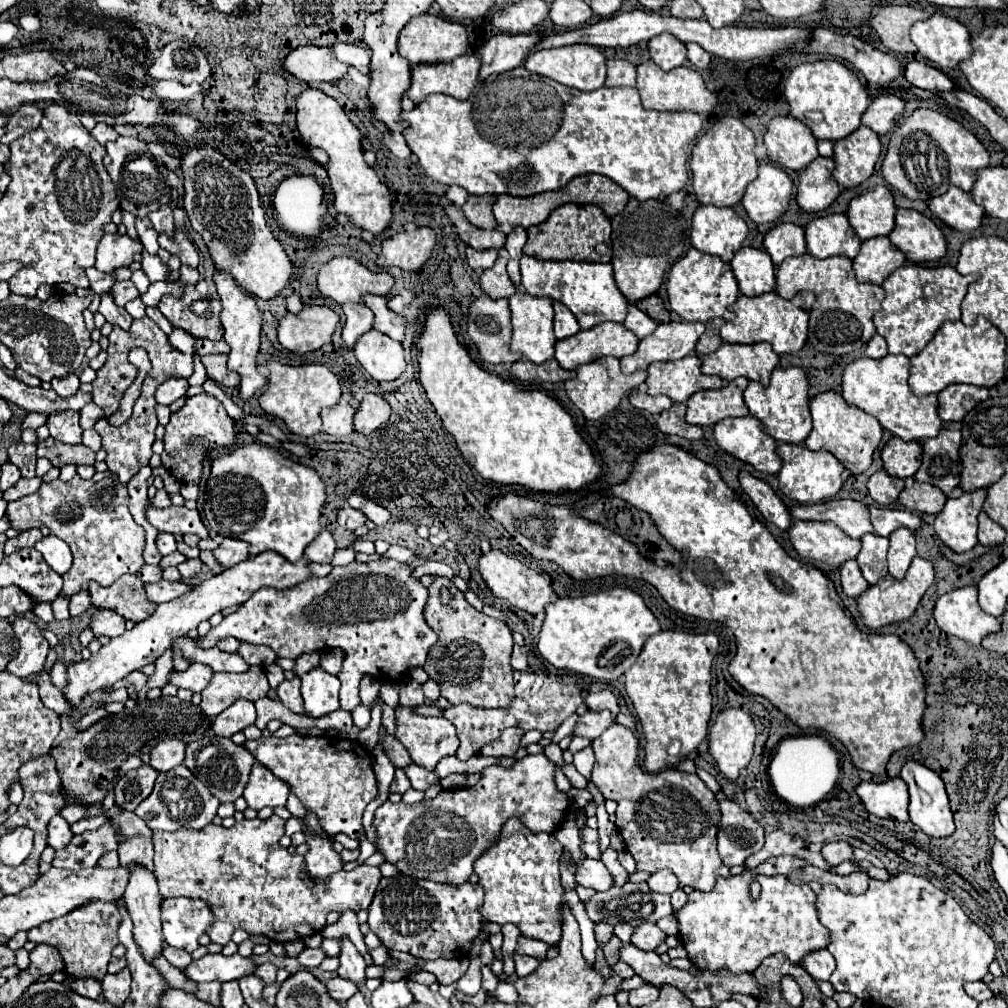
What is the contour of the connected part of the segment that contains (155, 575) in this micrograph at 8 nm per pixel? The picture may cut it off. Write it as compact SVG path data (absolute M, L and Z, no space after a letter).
M143 565L137 573L137 577L145 583L157 583L161 581L161 567L153 567L153 565Z

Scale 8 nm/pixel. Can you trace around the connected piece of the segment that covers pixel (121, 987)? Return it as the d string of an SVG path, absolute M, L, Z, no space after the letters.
M125 967L121 973L117 975L111 975L107 973L101 981L103 985L103 993L105 993L105 999L115 1005L115 1007L121 1007L125 1003L125 999L129 997L129 991L131 991L131 973L129 969Z

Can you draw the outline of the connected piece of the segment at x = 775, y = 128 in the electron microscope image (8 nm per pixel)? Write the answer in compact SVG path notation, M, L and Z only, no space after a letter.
M791 115L773 117L767 125L767 133L763 137L767 147L769 161L781 165L783 169L801 171L807 167L817 153L817 139L801 121Z

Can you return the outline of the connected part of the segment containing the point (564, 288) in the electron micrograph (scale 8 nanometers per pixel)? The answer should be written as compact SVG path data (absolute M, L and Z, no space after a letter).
M529 255L521 257L521 283L533 297L551 297L561 301L575 313L581 329L591 329L603 321L621 323L627 315L627 299L619 293L613 281L613 269L609 263L585 263L585 261L539 261Z

